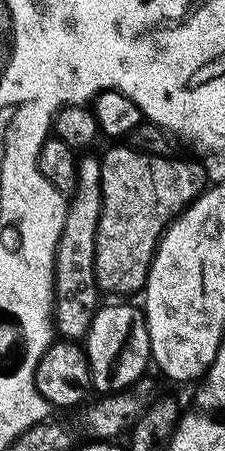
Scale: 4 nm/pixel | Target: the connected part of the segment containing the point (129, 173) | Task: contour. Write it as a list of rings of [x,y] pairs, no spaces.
[[[111,146],[102,157],[103,209],[96,242],[96,282],[100,293],[131,298],[144,291],[163,235],[181,213],[209,188],[202,163],[150,156],[130,146]]]

